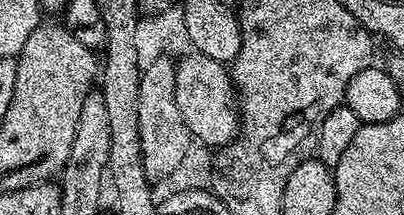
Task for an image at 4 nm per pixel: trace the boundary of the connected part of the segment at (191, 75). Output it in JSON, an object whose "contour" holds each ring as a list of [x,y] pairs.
{"contour":[[[190,53],[175,64],[175,92],[177,109],[190,129],[192,136],[203,143],[204,148],[218,149],[233,142],[241,131],[241,112],[228,68],[198,53]]]}

